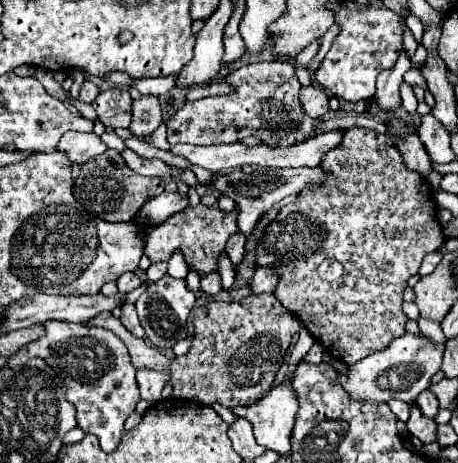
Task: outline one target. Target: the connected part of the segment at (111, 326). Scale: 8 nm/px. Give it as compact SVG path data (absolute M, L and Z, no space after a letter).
M258 294L258 296L248 296L240 302L224 302L224 300L210 300L206 306L200 306L194 310L194 342L192 348L184 356L174 356L168 358L166 354L158 352L154 346L148 346L144 340L134 338L116 318L112 312L100 312L98 316L90 318L84 322L86 326L100 326L110 332L114 332L128 348L132 366L136 370L166 370L170 372L170 382L174 386L174 396L196 402L196 404L222 404L226 408L238 408L238 406L250 406L254 404L264 392L272 388L272 382L276 378L276 372L280 370L284 362L284 354L292 342L292 336L300 332L302 324L300 320L290 314L274 294Z

